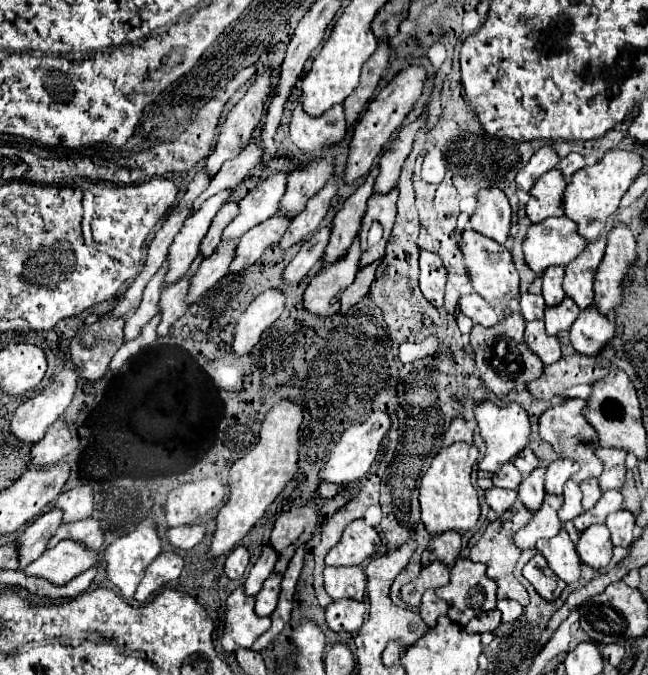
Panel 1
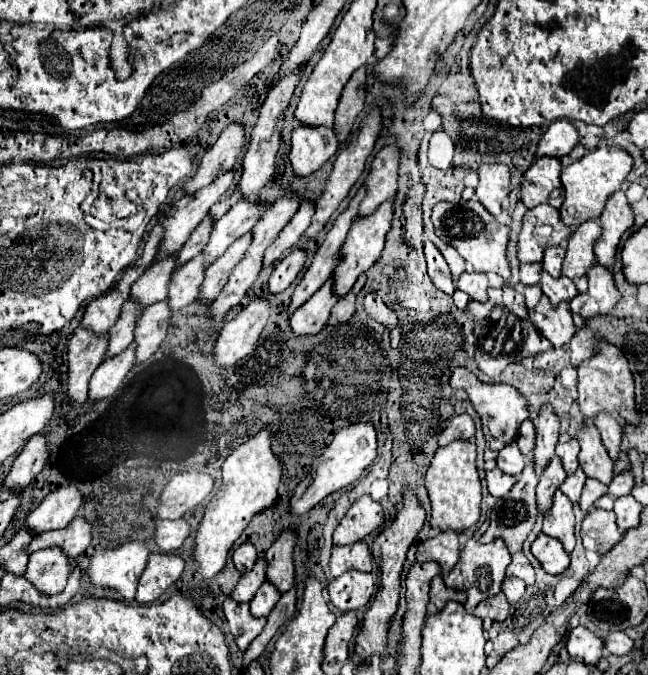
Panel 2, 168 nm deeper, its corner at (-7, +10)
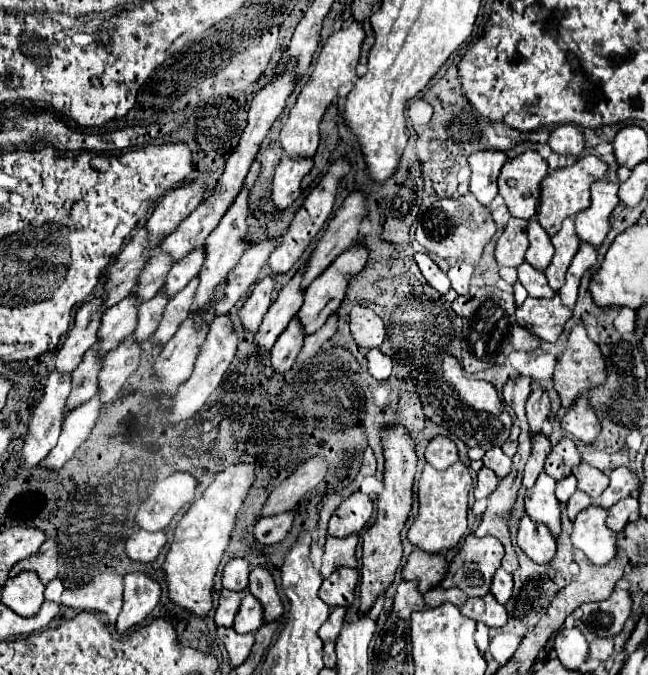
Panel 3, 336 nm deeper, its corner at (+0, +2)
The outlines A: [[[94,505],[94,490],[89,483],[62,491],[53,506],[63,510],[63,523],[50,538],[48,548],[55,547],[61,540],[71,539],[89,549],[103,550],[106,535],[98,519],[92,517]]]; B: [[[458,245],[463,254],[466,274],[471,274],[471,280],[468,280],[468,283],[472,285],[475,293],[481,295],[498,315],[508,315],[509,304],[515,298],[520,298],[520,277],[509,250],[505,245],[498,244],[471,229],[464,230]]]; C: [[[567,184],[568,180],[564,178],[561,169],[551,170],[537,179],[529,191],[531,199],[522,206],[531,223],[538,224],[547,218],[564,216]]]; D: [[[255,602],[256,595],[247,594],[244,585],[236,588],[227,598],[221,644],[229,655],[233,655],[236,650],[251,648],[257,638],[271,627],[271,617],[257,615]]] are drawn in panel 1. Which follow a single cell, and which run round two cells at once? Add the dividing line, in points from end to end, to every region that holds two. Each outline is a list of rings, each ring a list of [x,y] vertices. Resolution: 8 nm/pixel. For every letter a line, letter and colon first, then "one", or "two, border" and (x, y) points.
A: two, border (91, 517), (88, 516), (63, 523)
B: one
C: one
D: one

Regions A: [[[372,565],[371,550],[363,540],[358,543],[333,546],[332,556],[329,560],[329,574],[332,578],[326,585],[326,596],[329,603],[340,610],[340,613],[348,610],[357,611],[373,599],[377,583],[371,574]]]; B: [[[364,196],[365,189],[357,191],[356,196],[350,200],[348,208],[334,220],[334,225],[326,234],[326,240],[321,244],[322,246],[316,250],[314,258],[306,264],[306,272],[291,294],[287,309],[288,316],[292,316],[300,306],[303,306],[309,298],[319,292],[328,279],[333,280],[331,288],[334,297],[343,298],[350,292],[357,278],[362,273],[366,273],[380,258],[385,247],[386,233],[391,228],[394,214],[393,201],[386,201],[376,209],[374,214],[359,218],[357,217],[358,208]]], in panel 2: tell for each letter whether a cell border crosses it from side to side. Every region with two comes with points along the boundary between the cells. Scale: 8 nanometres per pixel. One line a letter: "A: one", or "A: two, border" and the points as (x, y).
A: two, border (370, 573), (359, 569), (348, 569), (332, 578)
B: two, border (357, 217), (347, 231), (345, 240), (339, 249), (336, 263), (331, 270), (331, 278)

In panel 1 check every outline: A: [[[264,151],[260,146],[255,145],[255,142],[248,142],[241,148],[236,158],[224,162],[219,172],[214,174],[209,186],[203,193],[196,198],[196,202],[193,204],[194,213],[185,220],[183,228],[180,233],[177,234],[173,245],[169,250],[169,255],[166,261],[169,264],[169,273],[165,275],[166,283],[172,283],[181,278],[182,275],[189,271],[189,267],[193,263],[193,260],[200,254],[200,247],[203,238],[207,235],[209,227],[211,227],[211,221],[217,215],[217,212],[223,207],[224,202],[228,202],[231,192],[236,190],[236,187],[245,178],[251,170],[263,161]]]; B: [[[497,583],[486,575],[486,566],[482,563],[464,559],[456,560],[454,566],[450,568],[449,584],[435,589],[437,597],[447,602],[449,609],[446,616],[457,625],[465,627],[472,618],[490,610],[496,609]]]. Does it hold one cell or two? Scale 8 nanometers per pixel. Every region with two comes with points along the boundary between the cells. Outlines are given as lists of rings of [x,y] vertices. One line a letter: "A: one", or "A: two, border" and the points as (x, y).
A: two, border (232, 190), (226, 188), (218, 191), (207, 198), (194, 211)
B: one

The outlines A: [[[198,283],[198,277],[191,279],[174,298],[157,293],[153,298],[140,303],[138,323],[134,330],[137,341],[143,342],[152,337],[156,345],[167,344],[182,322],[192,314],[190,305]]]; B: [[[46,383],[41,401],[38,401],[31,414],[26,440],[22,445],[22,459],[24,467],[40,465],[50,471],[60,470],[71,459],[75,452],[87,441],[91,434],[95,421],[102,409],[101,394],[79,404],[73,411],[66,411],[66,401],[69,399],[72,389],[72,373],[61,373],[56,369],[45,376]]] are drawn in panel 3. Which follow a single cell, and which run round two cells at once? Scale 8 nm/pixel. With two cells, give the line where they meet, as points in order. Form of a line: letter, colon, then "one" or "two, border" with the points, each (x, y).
A: two, border (170, 298), (161, 313), (160, 321), (152, 336)
B: two, border (67, 412), (64, 415), (61, 431), (56, 443), (40, 464)

